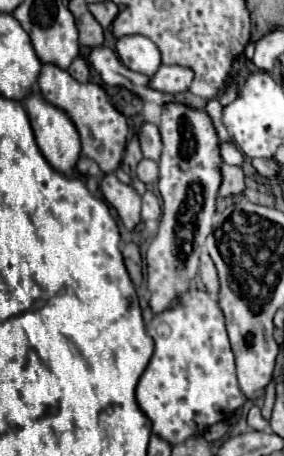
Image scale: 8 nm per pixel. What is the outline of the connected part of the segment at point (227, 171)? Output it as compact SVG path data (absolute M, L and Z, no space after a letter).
M223 164L221 166L221 172L223 172L223 184L221 184L221 196L237 196L245 190L245 176L243 176L243 170L239 166L229 166L229 164Z

